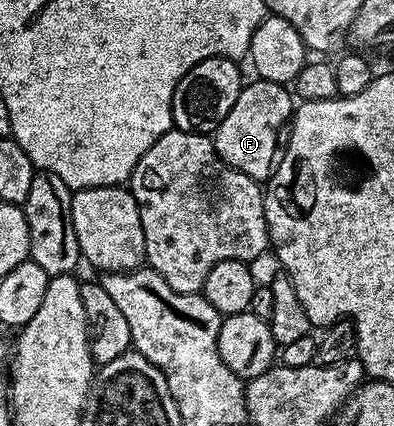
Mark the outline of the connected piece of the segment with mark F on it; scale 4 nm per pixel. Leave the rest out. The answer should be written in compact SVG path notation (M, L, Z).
M257 78L251 81L251 84L249 81L243 87L241 94L236 98L236 106L228 110L224 122L220 122L218 129L212 133L212 139L214 149L222 161L248 174L248 178L266 182L269 181L270 173L275 167L276 153L280 148L278 131L282 127L282 131L287 127L296 107L296 100L287 85Z

